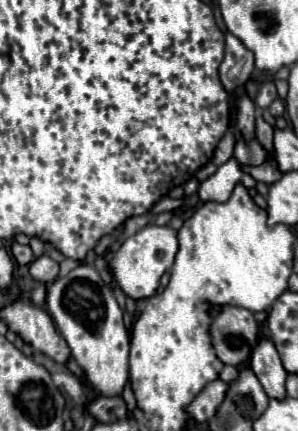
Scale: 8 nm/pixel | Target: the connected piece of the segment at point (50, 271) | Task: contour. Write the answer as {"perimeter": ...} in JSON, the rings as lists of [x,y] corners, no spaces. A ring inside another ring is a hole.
{"perimeter":[[[43,254],[41,258],[29,264],[29,272],[39,282],[53,282],[59,276],[59,264]]]}

